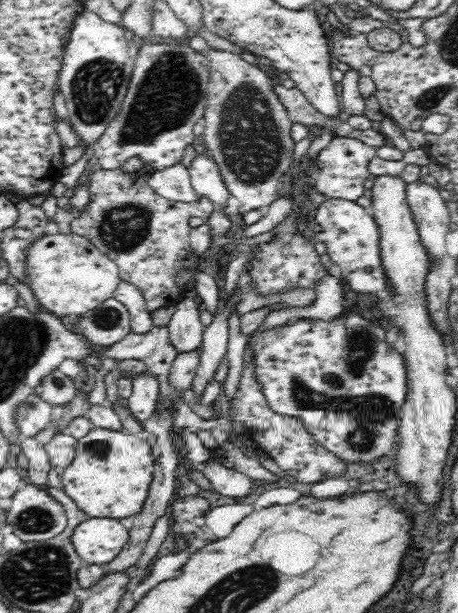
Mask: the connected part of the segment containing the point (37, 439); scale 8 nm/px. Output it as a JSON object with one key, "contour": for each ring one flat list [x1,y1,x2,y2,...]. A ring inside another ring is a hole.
{"contour":[[50,422,44,429,41,429,33,436,26,436,20,441,22,453,25,453,29,464,24,472,24,478,32,484,42,487,50,471,50,456,45,448,45,443,58,432,58,424]]}

